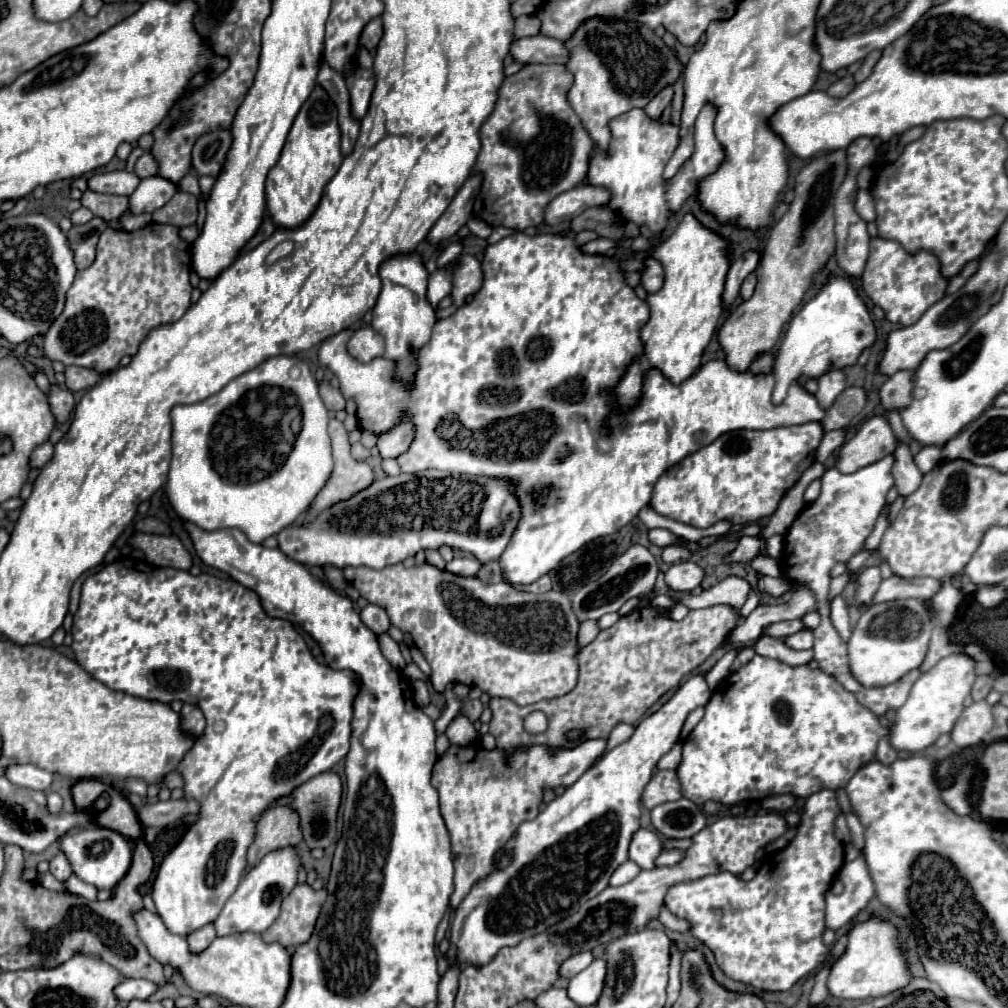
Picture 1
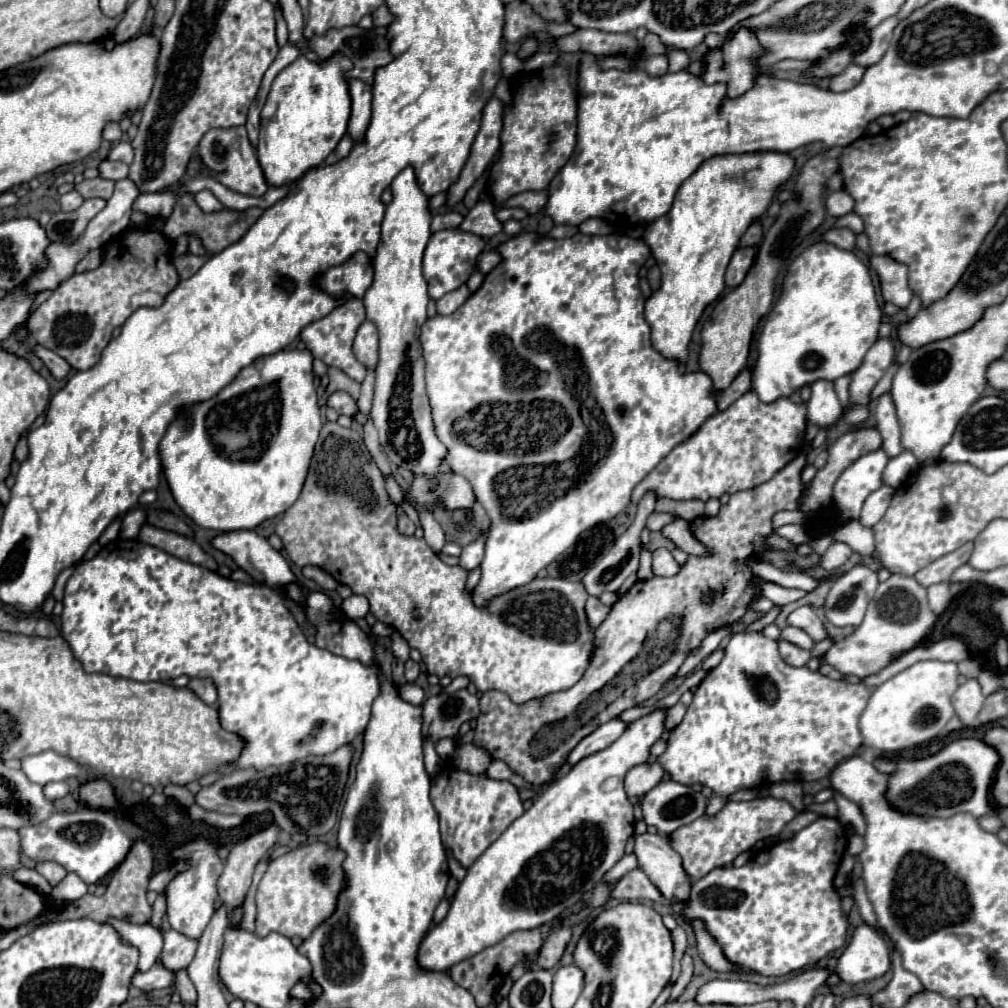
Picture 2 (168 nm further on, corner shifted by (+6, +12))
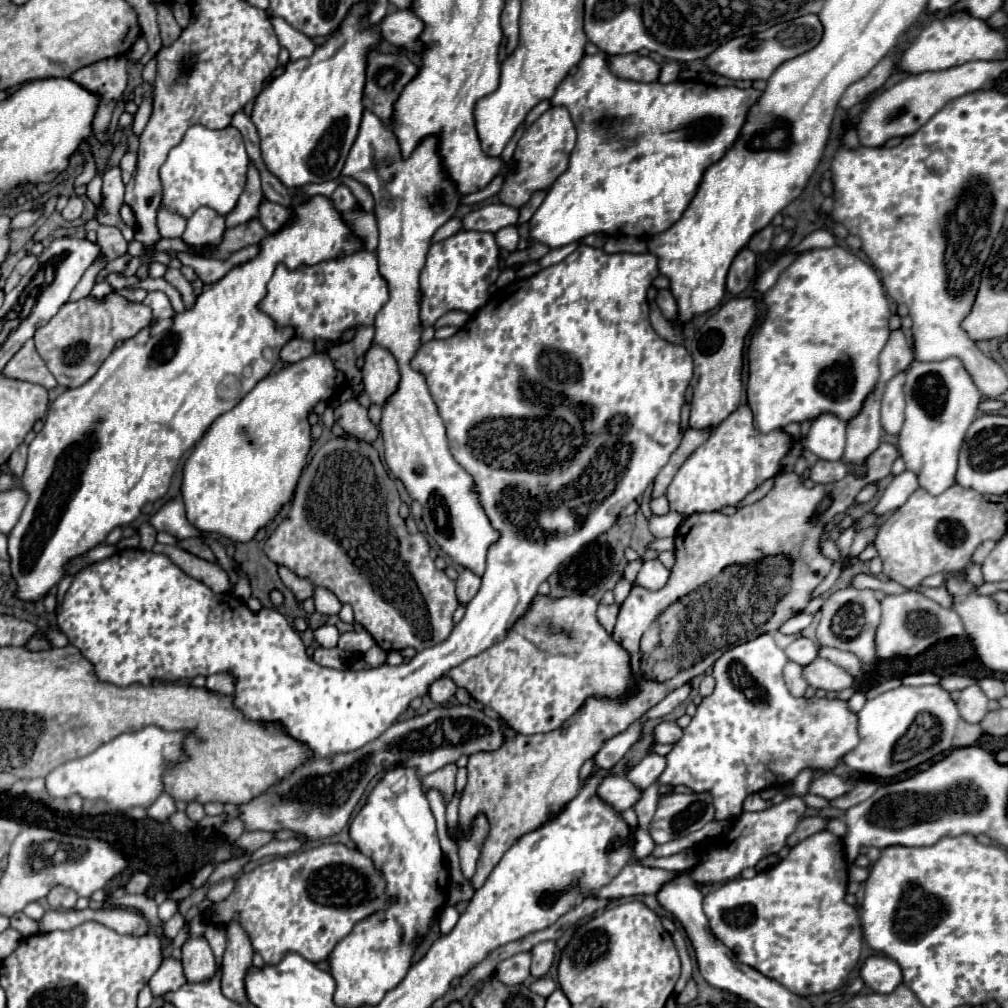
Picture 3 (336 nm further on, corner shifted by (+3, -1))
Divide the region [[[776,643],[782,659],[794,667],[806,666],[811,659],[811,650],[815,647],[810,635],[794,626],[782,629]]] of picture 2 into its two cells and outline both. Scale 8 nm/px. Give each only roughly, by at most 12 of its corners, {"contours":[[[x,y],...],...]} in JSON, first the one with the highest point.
{"contours":[[[788,626],[780,638],[811,651],[815,641],[803,629]],[[785,639],[776,640],[785,663],[806,666],[811,651],[797,647]]]}

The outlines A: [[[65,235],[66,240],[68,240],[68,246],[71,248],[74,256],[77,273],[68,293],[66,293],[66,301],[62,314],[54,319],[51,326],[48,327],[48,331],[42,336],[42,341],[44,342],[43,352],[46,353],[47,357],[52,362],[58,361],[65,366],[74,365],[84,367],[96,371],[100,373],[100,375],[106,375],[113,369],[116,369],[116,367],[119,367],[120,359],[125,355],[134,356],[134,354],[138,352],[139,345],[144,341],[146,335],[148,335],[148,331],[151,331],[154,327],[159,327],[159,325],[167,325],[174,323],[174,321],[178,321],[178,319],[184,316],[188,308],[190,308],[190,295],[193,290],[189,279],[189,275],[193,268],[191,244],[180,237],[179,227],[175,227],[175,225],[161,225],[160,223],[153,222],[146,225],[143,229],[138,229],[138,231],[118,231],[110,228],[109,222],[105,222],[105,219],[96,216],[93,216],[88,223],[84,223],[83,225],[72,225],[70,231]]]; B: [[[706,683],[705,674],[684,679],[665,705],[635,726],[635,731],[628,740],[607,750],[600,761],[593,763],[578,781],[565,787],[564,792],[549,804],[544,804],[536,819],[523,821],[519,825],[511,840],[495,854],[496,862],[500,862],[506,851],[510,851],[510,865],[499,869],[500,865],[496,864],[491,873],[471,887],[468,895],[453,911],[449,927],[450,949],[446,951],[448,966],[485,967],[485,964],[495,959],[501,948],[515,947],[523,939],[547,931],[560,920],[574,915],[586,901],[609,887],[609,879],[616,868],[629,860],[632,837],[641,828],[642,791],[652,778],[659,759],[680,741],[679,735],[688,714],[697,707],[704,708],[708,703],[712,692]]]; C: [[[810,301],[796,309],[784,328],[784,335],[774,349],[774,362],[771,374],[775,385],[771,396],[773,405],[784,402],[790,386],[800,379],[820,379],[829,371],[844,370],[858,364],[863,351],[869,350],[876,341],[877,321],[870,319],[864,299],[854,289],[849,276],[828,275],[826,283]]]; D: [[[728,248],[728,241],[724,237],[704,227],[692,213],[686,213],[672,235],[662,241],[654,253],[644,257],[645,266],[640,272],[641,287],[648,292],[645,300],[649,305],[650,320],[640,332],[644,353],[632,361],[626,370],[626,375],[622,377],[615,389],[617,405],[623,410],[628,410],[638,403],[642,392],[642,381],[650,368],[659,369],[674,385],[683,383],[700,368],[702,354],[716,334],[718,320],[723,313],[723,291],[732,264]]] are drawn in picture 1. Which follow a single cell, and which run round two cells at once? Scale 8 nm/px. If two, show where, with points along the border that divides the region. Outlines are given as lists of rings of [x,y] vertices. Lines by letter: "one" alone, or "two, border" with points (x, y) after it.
A: two, border (109, 228), (106, 228), (99, 235), (92, 262), (87, 267), (77, 270)
B: one
C: one
D: two, border (647, 256), (659, 262), (664, 276), (661, 287), (656, 292), (648, 294)

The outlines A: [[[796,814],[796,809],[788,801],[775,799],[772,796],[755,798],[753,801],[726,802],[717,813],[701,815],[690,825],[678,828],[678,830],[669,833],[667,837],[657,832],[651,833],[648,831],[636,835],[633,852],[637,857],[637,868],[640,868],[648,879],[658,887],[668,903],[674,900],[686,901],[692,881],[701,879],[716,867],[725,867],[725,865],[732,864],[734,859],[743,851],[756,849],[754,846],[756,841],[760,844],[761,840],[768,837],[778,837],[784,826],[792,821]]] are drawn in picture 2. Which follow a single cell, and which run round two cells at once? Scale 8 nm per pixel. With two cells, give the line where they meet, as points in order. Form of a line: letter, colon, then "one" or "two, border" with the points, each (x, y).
A: two, border (667, 837), (669, 844), (679, 854), (681, 867), (691, 881)

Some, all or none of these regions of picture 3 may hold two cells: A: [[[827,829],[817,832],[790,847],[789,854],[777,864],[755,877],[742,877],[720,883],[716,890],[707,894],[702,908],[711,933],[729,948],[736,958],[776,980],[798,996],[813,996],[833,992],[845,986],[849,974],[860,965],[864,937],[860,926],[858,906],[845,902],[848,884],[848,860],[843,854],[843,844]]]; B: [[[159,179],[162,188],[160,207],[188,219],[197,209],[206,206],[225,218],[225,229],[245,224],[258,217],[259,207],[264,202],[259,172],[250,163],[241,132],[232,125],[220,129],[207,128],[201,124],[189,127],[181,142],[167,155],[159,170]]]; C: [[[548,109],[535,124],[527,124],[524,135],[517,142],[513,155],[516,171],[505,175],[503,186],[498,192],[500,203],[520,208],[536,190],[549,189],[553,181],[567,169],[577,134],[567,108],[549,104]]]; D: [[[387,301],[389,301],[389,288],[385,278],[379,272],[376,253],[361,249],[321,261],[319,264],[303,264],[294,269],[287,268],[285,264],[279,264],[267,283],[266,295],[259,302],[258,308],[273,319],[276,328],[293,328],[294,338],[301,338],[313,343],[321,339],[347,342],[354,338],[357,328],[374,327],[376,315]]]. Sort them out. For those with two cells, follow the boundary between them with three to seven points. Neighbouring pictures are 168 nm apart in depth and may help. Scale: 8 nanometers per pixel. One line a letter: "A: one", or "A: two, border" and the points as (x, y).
A: one
B: two, border (250, 163), (247, 168), (245, 185), (236, 204), (224, 217)
C: one
D: one

